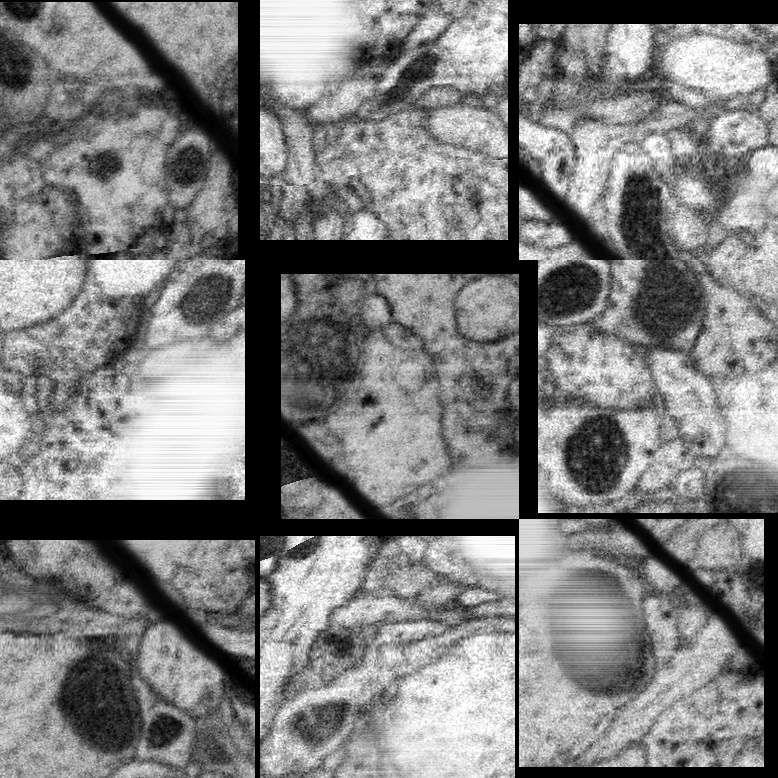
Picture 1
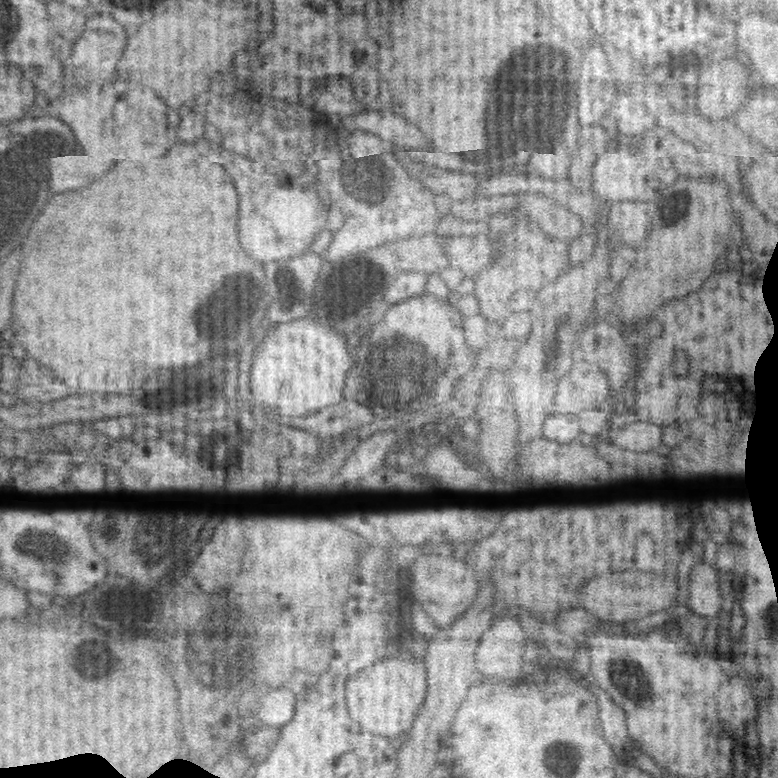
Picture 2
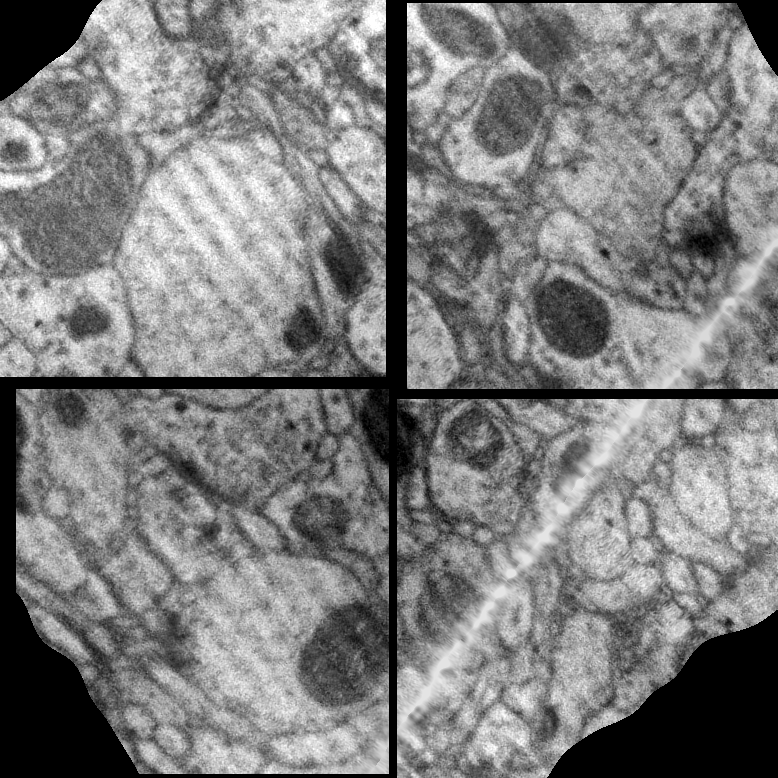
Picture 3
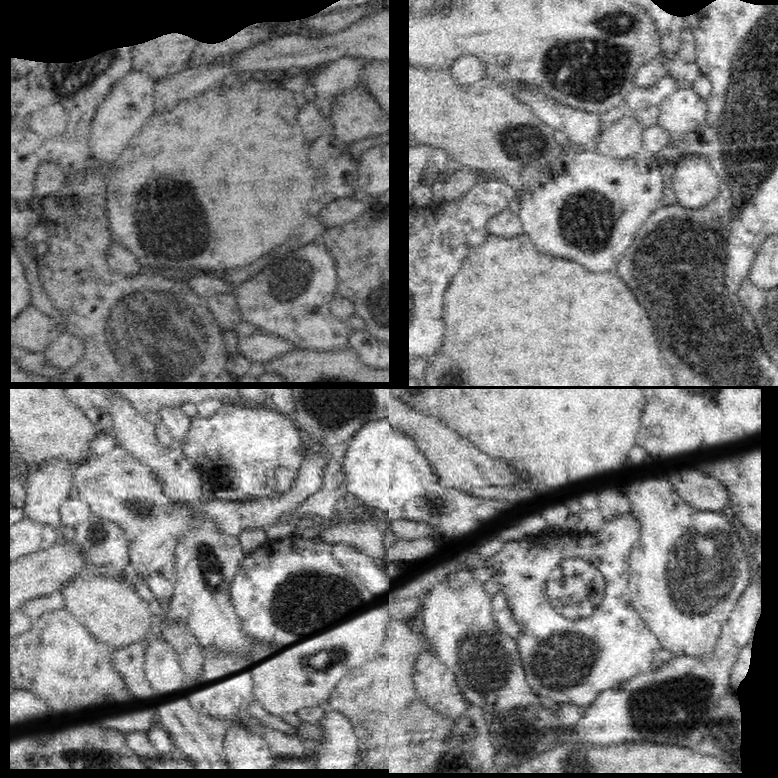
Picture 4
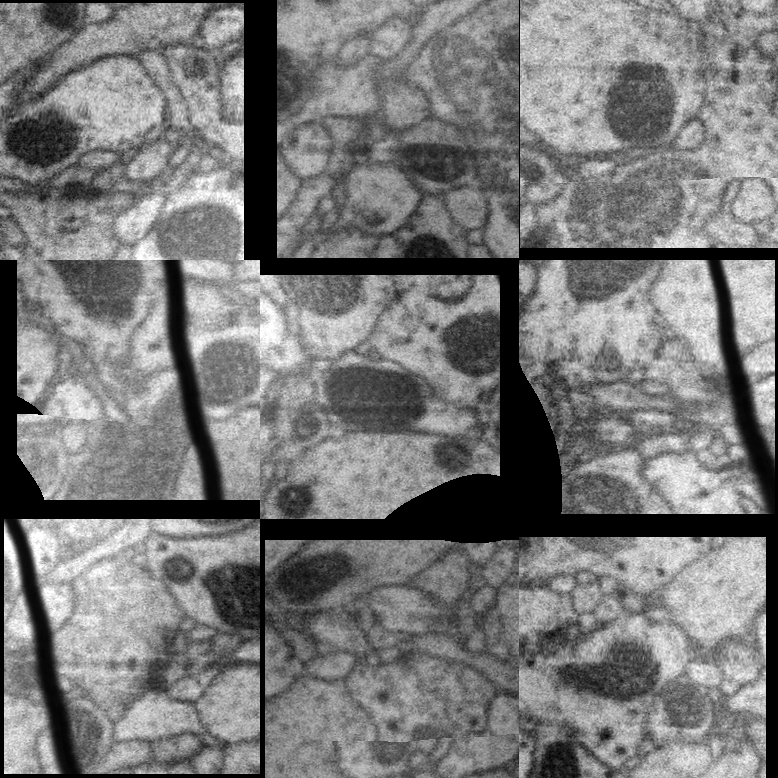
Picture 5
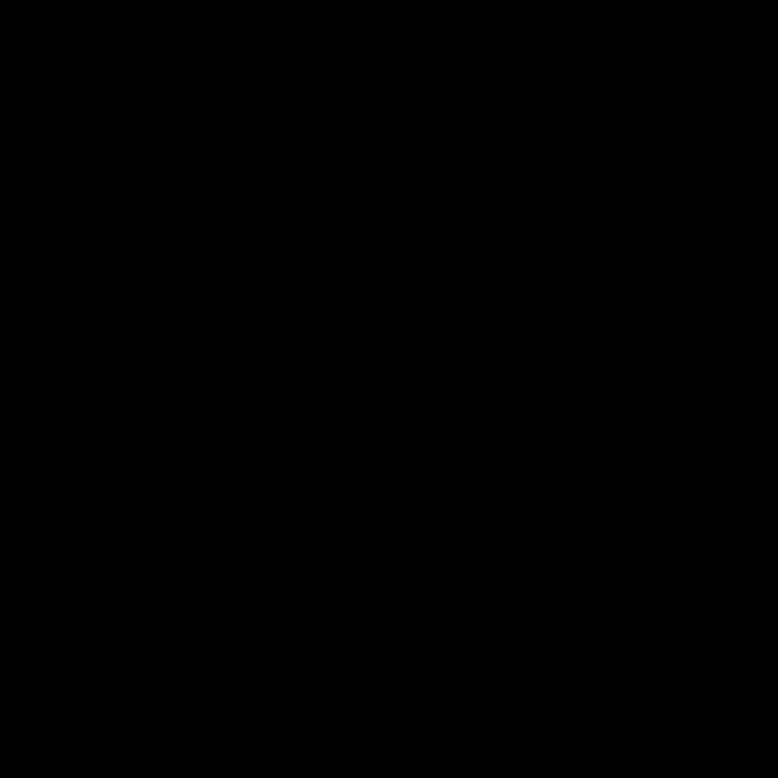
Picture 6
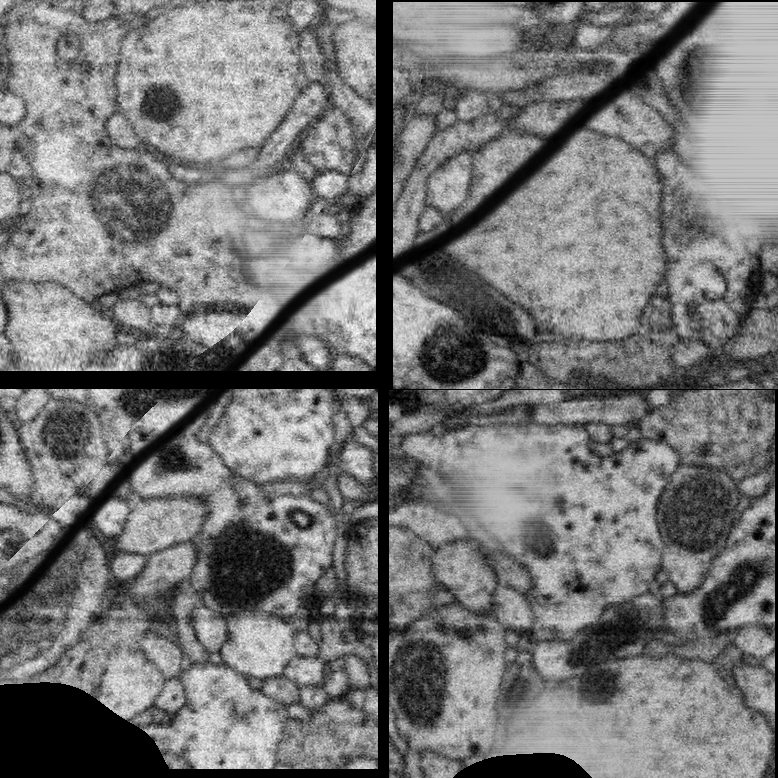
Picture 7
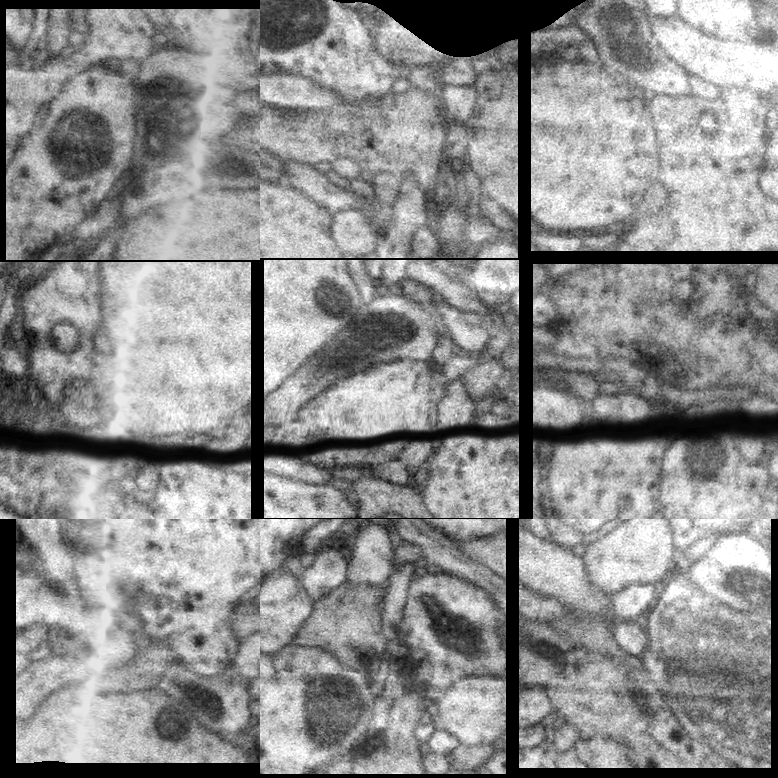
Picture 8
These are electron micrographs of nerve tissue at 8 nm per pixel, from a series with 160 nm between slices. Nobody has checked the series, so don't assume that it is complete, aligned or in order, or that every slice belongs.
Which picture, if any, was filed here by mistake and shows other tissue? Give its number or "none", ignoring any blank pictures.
none

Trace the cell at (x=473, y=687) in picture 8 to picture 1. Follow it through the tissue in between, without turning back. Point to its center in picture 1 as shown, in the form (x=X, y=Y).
(x=489, y=307)

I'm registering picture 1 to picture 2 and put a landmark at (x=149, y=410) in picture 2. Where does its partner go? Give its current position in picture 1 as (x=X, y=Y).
(x=23, y=617)

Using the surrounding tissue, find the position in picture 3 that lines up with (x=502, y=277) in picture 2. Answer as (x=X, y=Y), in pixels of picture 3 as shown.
(x=465, y=578)

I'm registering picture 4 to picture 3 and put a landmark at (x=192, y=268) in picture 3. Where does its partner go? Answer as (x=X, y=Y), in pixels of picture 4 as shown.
(x=570, y=343)

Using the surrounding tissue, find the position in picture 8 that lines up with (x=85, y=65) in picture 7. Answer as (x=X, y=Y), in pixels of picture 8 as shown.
(x=692, y=134)

